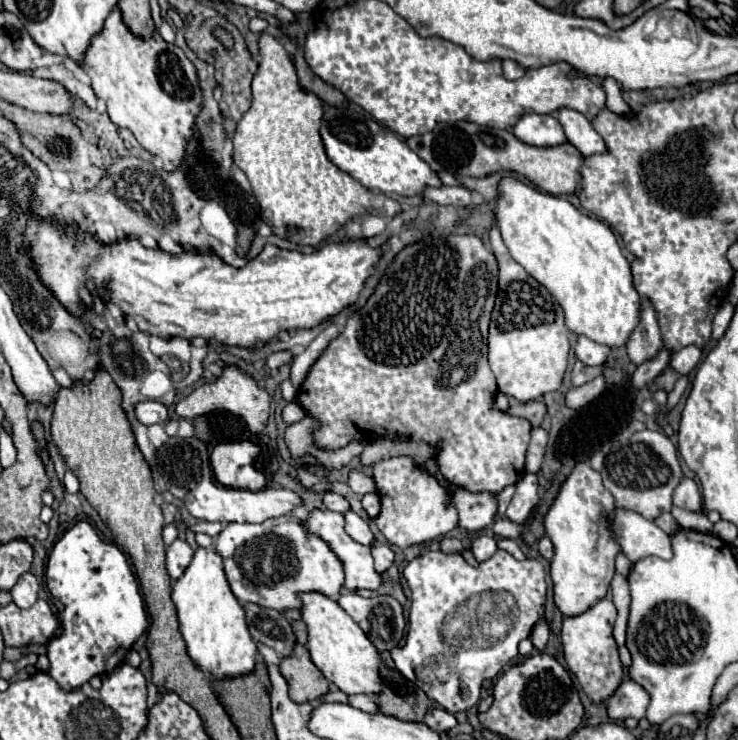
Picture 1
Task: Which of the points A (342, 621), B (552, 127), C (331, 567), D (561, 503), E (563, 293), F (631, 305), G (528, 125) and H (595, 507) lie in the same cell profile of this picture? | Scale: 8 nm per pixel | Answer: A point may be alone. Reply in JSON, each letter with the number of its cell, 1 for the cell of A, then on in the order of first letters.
{"A":1,"B":2,"C":3,"D":4,"E":5,"F":5,"G":2,"H":4}

